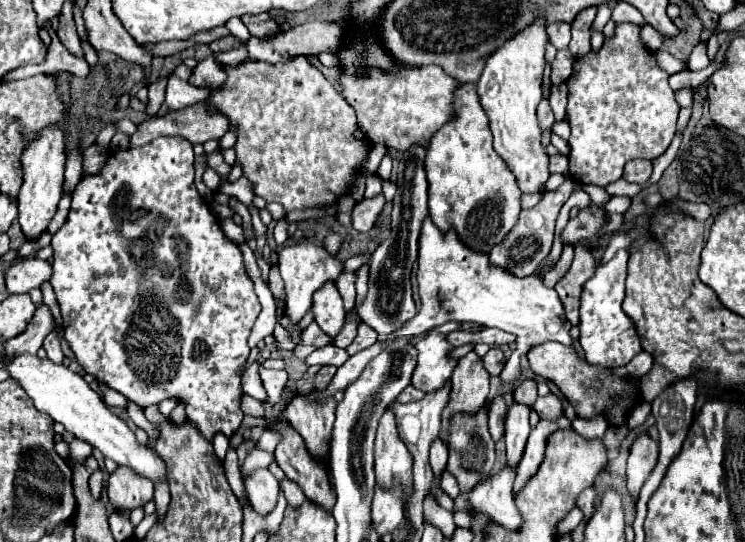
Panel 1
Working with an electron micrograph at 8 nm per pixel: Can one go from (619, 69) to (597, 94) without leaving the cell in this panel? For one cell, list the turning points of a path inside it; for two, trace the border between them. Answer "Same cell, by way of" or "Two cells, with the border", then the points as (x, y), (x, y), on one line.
Same cell, by way of (611, 82)

